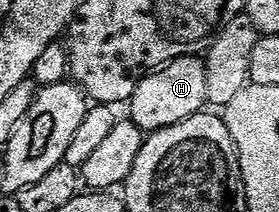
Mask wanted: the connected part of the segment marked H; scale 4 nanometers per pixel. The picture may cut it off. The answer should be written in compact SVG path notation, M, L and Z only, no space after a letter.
M198 56L179 57L148 73L135 88L129 108L130 120L134 121L144 131L164 129L170 125L181 123L193 114L200 112L208 104L207 100L207 66Z

